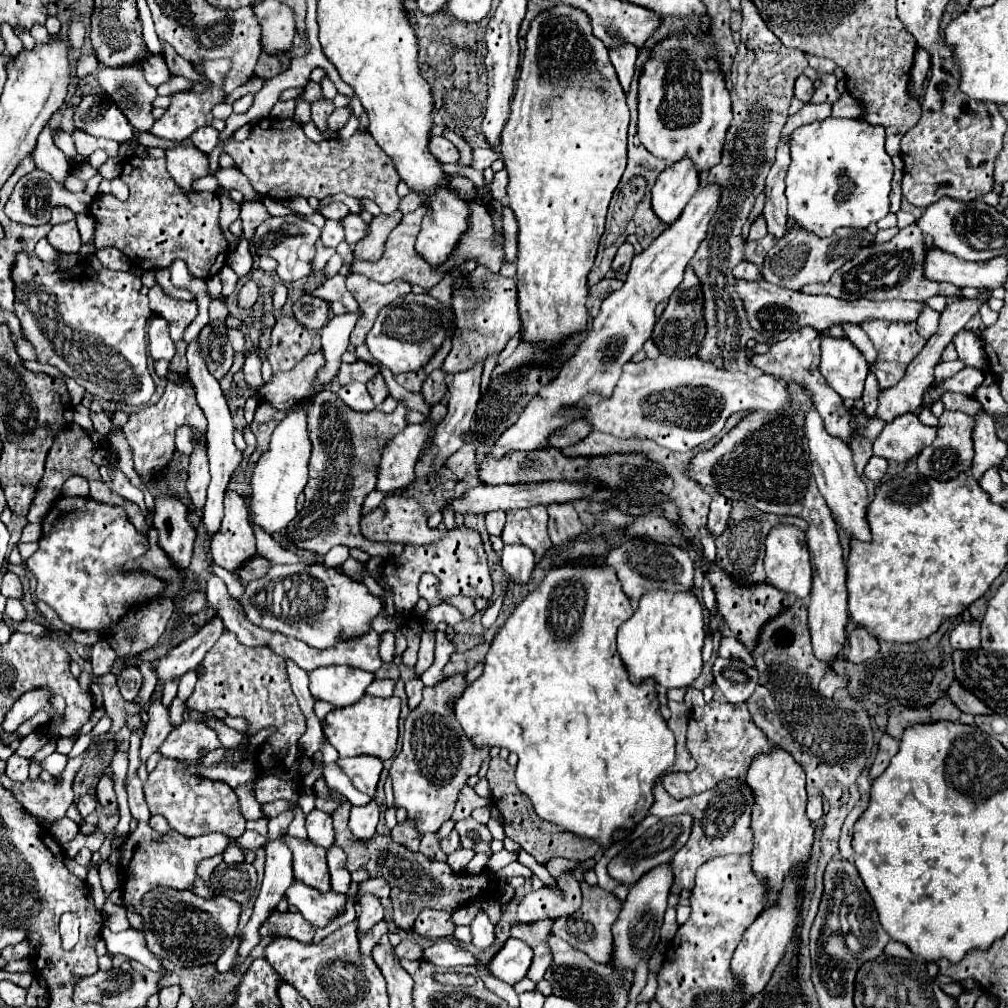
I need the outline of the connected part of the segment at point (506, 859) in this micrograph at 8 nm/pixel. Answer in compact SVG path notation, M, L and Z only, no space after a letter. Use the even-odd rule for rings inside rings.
M502 849L500 852L494 853L489 859L487 867L493 872L504 868L508 864L517 861L518 855Z

